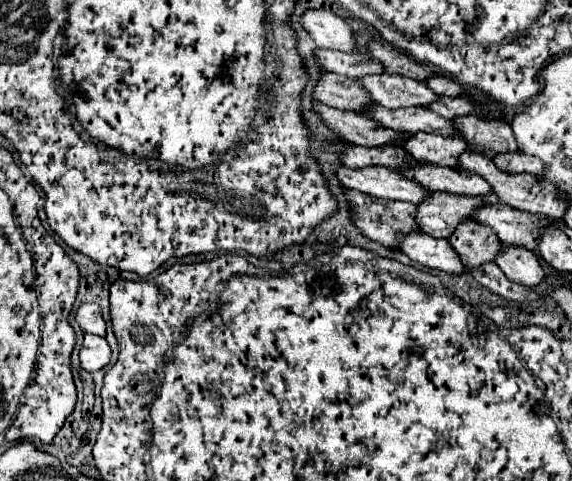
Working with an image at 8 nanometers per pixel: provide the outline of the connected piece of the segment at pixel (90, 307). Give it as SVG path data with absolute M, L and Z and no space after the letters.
M85 303L85 305L81 305L77 309L75 319L77 319L77 323L81 325L83 331L99 335L99 337L105 337L105 321L101 317L101 307L97 303Z

